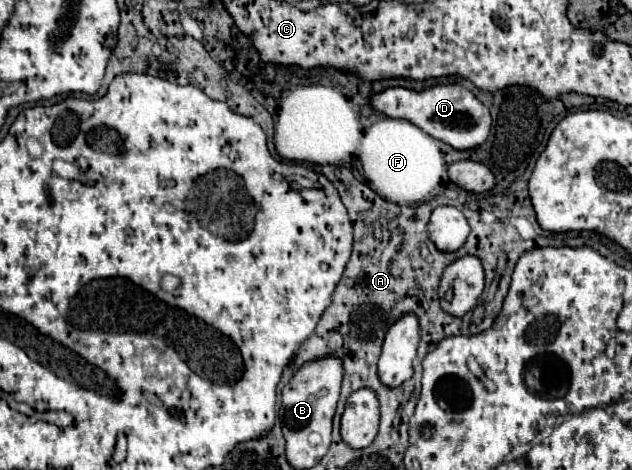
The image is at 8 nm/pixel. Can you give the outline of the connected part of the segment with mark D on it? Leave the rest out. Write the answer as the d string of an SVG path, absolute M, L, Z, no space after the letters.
M435 85L421 93L409 91L403 87L393 87L383 93L373 95L373 107L389 117L409 119L417 127L421 127L431 137L451 145L453 149L475 149L483 145L489 137L491 115L489 109L465 87L461 85Z

